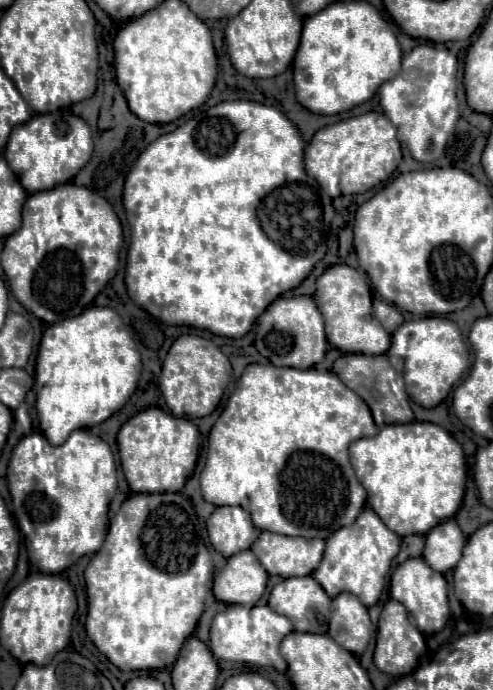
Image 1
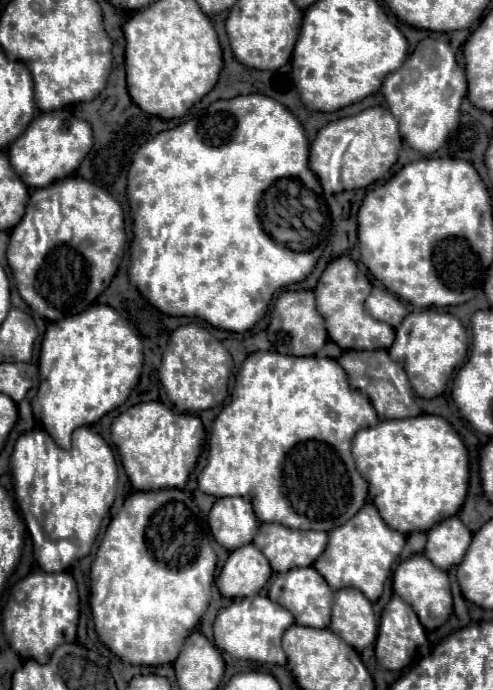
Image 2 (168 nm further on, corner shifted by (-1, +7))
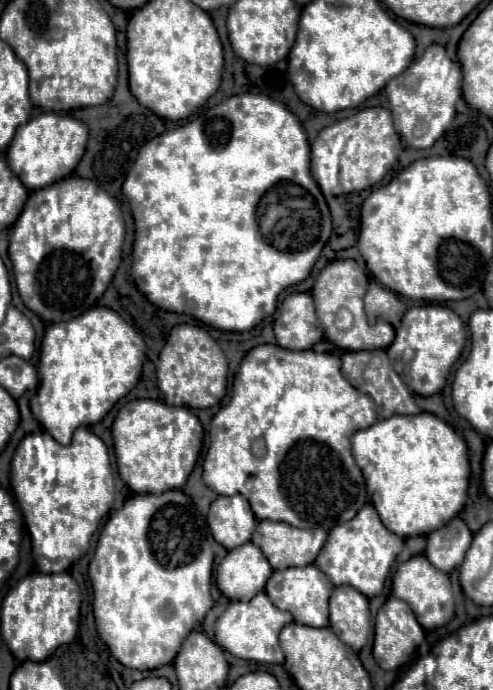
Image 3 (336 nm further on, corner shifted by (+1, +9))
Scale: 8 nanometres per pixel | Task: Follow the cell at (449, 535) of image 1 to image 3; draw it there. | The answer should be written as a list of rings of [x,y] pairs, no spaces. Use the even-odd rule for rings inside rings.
[[[458,516],[442,528],[428,534],[426,558],[442,572],[452,572],[464,560],[466,550],[472,544],[472,532]]]

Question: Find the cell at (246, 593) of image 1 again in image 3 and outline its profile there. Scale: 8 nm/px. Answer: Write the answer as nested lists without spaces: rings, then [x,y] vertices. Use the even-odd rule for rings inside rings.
[[[246,542],[242,548],[234,548],[220,562],[216,570],[216,586],[230,600],[250,600],[264,590],[266,580],[272,574],[272,566],[268,564],[262,550]]]

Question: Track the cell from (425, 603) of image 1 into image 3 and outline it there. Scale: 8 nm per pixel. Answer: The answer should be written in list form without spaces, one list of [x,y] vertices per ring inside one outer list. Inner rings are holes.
[[[424,554],[412,556],[408,562],[402,562],[394,574],[392,580],[392,594],[400,600],[406,600],[416,614],[418,622],[424,630],[434,630],[438,626],[444,626],[454,616],[454,598],[452,598],[452,586],[446,572],[438,572]]]

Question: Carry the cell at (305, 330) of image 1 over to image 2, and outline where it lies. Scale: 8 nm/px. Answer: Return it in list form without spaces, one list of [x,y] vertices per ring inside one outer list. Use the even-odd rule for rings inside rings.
[[[312,290],[282,292],[272,308],[272,320],[268,326],[268,340],[274,350],[290,356],[314,356],[328,340],[322,316],[316,310],[316,300]]]

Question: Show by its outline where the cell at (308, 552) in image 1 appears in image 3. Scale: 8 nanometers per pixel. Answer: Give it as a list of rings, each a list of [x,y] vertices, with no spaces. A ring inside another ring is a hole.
[[[260,520],[252,542],[264,552],[274,570],[312,564],[326,542],[322,528],[302,530],[284,522]]]

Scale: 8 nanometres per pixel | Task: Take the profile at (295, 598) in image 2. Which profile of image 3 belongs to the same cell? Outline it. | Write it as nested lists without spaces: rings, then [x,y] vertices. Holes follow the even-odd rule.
[[[314,564],[304,568],[286,568],[274,572],[266,582],[266,594],[270,596],[274,606],[290,612],[294,616],[294,622],[310,626],[328,626],[328,600],[332,590],[334,584],[330,584],[326,574],[322,574]]]

